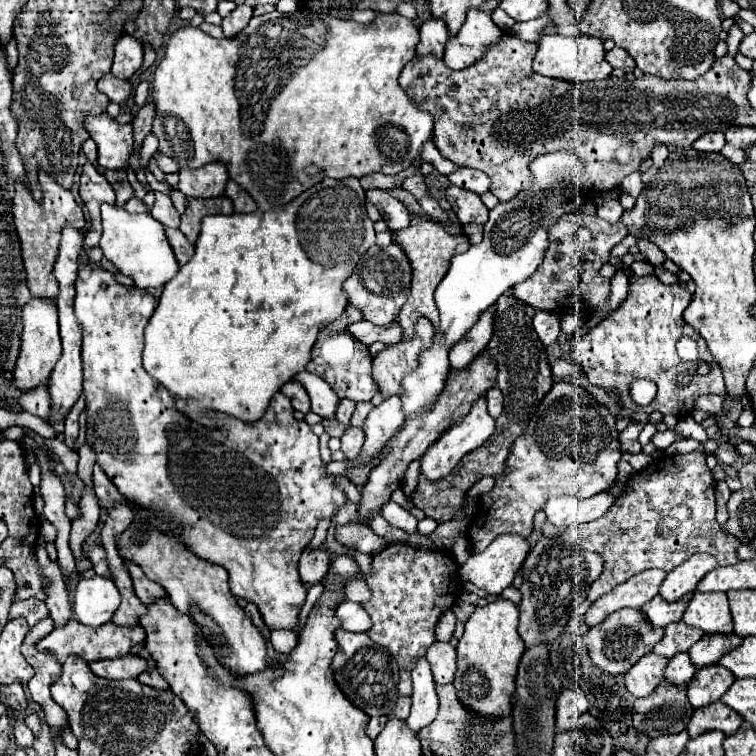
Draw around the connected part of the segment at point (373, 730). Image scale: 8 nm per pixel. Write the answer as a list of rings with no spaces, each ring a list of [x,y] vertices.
[[[372,717],[370,723],[368,723],[368,729],[366,729],[368,737],[370,737],[370,739],[376,739],[376,737],[380,735],[382,727],[388,723],[388,719],[390,719],[390,717]]]

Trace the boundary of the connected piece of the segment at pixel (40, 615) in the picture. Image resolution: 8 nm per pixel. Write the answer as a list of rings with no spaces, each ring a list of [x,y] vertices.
[[[26,599],[26,601],[12,603],[8,619],[16,619],[16,617],[24,617],[28,627],[34,627],[34,623],[40,623],[42,619],[50,617],[50,613],[48,613],[48,607],[44,605],[44,601]]]

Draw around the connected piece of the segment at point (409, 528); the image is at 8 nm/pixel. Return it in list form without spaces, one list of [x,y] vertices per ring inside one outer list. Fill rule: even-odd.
[[[386,503],[382,515],[384,515],[394,527],[404,529],[406,533],[418,533],[418,527],[416,527],[416,525],[418,525],[418,519],[416,519],[412,513],[404,511],[404,509],[402,509],[400,505],[396,505],[396,503]]]

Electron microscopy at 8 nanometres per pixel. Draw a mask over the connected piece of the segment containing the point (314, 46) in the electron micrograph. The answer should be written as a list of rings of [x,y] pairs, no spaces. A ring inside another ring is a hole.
[[[294,11],[294,13],[266,13],[260,17],[252,17],[250,25],[236,35],[234,39],[214,39],[200,31],[198,27],[182,27],[178,29],[168,45],[166,45],[166,57],[160,61],[154,81],[152,81],[152,101],[156,103],[156,119],[152,133],[160,139],[160,151],[176,161],[176,165],[182,169],[198,169],[212,161],[222,161],[228,169],[228,175],[232,181],[236,181],[248,195],[256,201],[260,211],[274,211],[274,207],[284,207],[286,203],[292,203],[302,191],[310,189],[312,185],[320,183],[324,177],[332,179],[346,179],[346,177],[364,177],[370,173],[386,173],[396,175],[412,165],[412,159],[420,155],[420,147],[424,141],[432,137],[434,121],[428,113],[420,111],[406,95],[406,91],[398,85],[398,75],[404,69],[408,61],[414,59],[416,47],[420,43],[418,27],[400,15],[378,15],[374,23],[360,25],[356,21],[342,21],[324,13],[306,13],[306,11]],[[308,169],[316,171],[314,175],[308,175]]]

